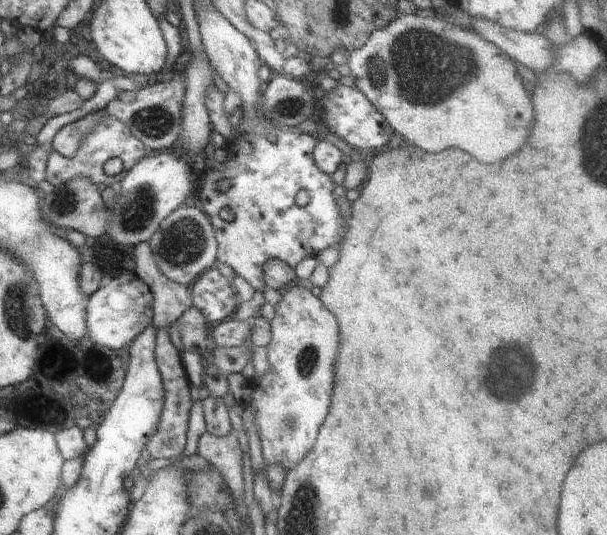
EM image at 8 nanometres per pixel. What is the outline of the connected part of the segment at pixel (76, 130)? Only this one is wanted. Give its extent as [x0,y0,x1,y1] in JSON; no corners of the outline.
[52,108,107,158]

